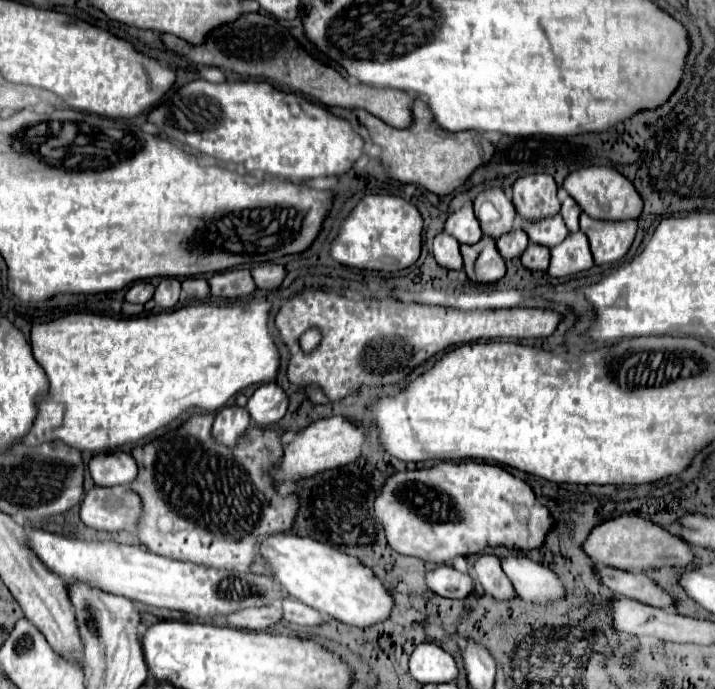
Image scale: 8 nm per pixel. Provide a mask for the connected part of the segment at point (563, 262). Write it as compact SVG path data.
M579 230L571 232L559 246L551 248L551 264L547 272L553 278L561 278L589 270L591 266L593 266L593 254L589 250L589 240Z

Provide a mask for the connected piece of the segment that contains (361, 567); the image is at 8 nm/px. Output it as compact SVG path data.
M269 534L259 544L259 556L271 570L271 576L299 602L329 614L349 626L371 626L385 620L393 608L389 592L381 580L357 558L341 554L313 538L293 534Z

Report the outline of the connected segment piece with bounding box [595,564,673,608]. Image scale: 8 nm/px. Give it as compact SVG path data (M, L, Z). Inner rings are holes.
M597 564L595 576L599 578L601 584L605 584L619 598L639 600L639 602L645 602L645 604L657 606L657 608L671 608L673 606L673 598L669 594L665 594L659 586L655 586L655 582L651 582L641 572L629 574L629 572L617 570L617 568Z

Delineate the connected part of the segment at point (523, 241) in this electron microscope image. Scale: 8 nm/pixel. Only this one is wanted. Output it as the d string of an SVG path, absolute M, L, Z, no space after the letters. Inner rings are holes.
M515 228L515 230L507 232L507 234L503 234L501 238L497 238L497 250L501 252L501 256L505 260L521 256L523 250L527 248L527 244L529 244L529 238L521 228Z

